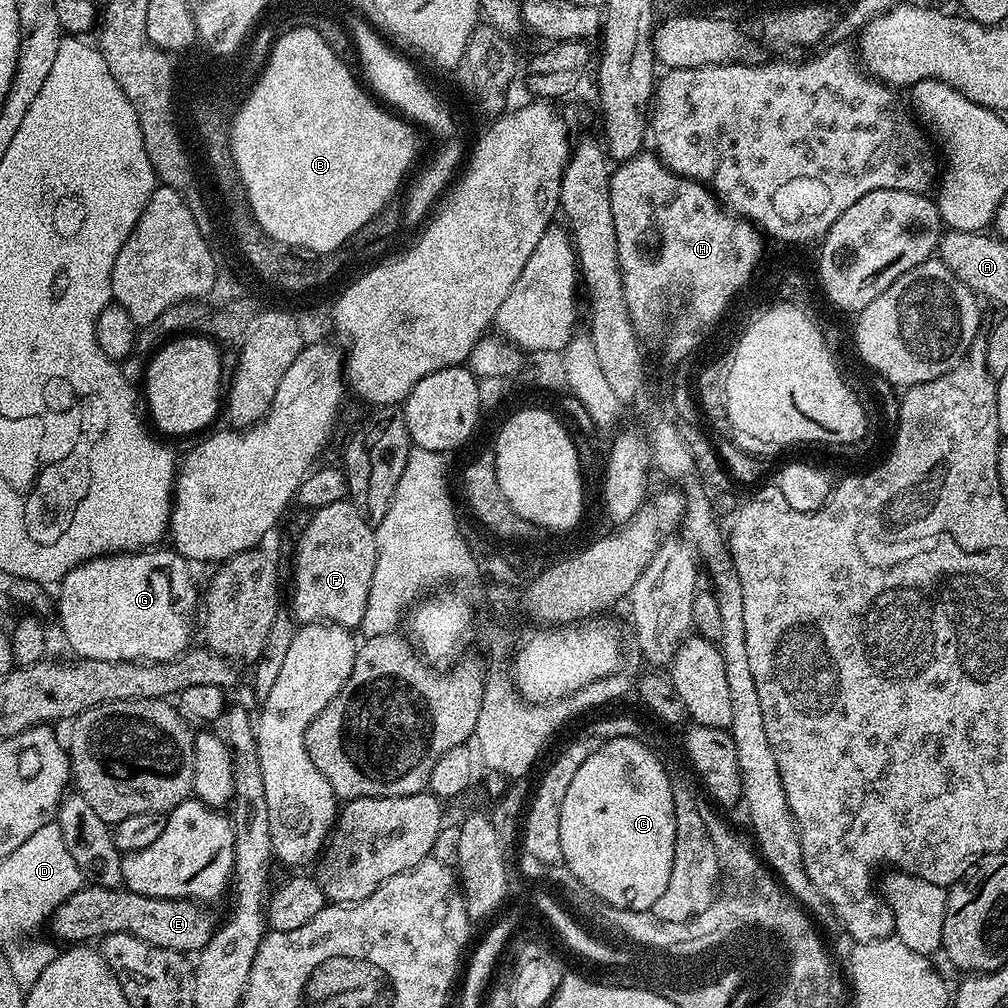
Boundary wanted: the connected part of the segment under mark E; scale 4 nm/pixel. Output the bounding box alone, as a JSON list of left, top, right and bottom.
[50,886,218,954]

